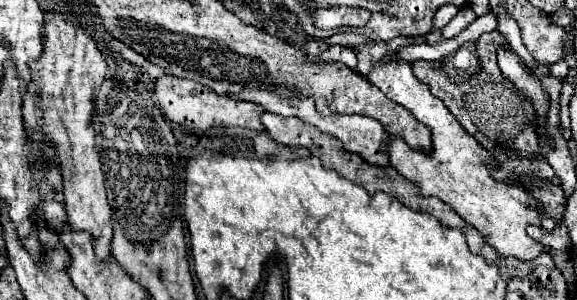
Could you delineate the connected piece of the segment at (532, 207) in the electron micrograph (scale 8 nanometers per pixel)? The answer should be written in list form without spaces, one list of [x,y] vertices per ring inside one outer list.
[[[397,37],[391,43],[353,47],[359,59],[357,71],[365,75],[375,87],[379,87],[391,101],[409,109],[417,121],[425,123],[433,131],[433,153],[415,151],[399,137],[393,137],[389,141],[391,145],[387,145],[391,167],[397,169],[397,173],[401,173],[405,179],[415,183],[423,195],[439,197],[441,201],[451,205],[461,219],[465,219],[469,225],[473,225],[479,231],[485,243],[489,243],[493,249],[499,251],[501,257],[511,255],[517,259],[533,259],[533,257],[539,257],[541,253],[547,253],[549,249],[541,245],[539,241],[531,239],[525,231],[529,225],[541,227],[539,209],[543,209],[543,205],[531,195],[531,191],[527,191],[523,185],[517,185],[513,181],[495,181],[489,175],[489,169],[485,167],[485,163],[495,163],[491,153],[485,151],[459,125],[459,121],[449,113],[443,101],[431,95],[425,83],[417,81],[409,63],[391,61],[385,65],[377,65],[381,57],[385,57],[387,53],[393,53],[395,49],[403,45],[409,45],[407,37]]]

